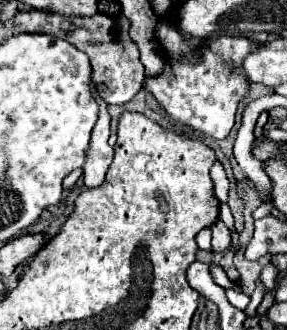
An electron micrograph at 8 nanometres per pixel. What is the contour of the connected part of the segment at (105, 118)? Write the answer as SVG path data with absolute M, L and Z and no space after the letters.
M92 86L92 92L98 100L98 104L102 104L100 108L100 116L98 122L92 130L92 138L90 138L90 146L86 150L86 164L84 164L84 184L88 188L96 188L104 182L106 176L106 168L110 166L110 162L114 160L114 148L106 144L108 136L110 136L110 116L106 112L106 104L104 100L98 96L96 88Z

